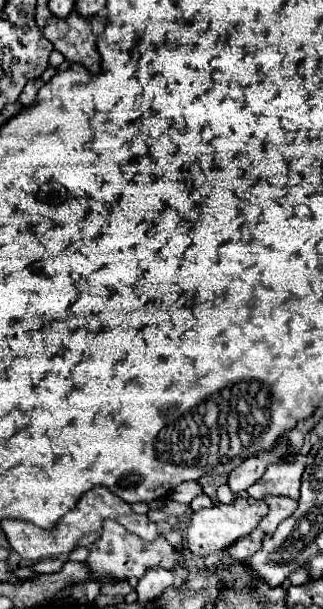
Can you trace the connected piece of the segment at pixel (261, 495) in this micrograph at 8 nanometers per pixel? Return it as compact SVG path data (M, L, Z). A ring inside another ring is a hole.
M303 461L295 463L271 463L263 477L249 487L249 495L255 499L265 499L269 495L283 495L291 499L299 499L301 473L305 469Z

